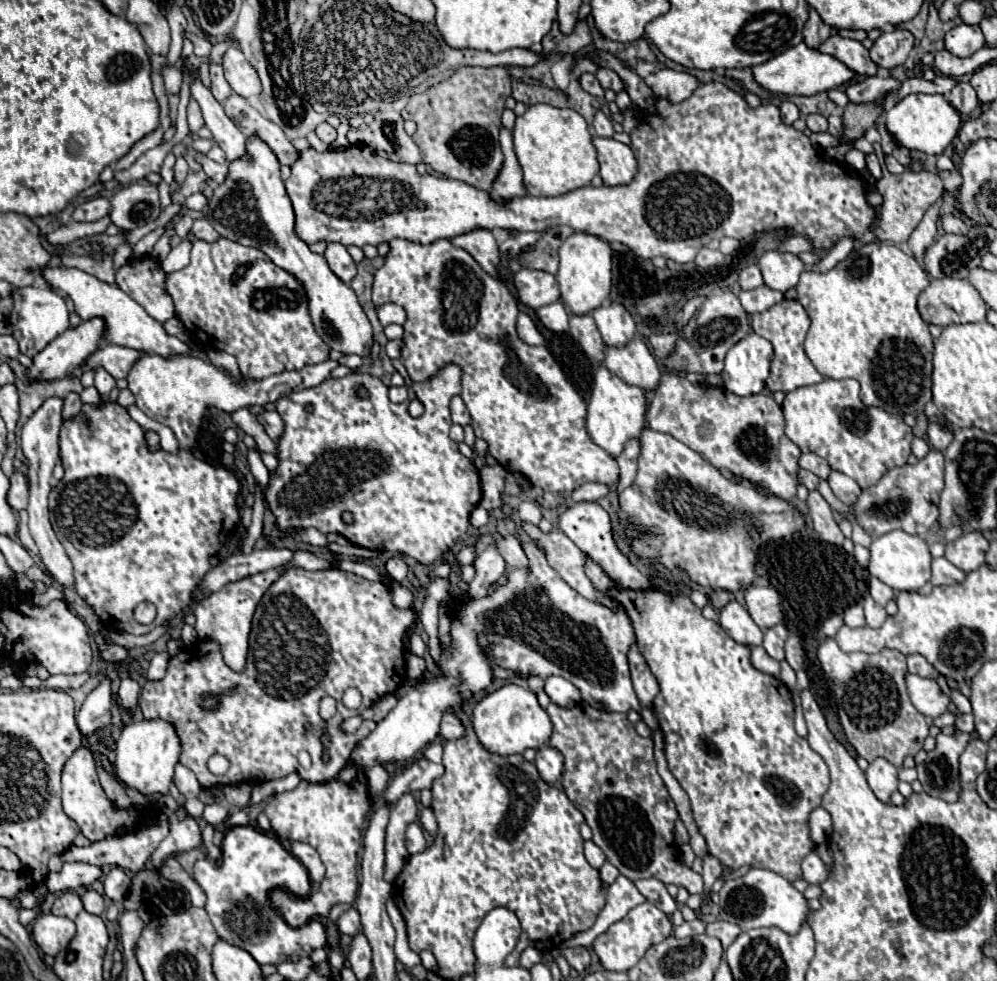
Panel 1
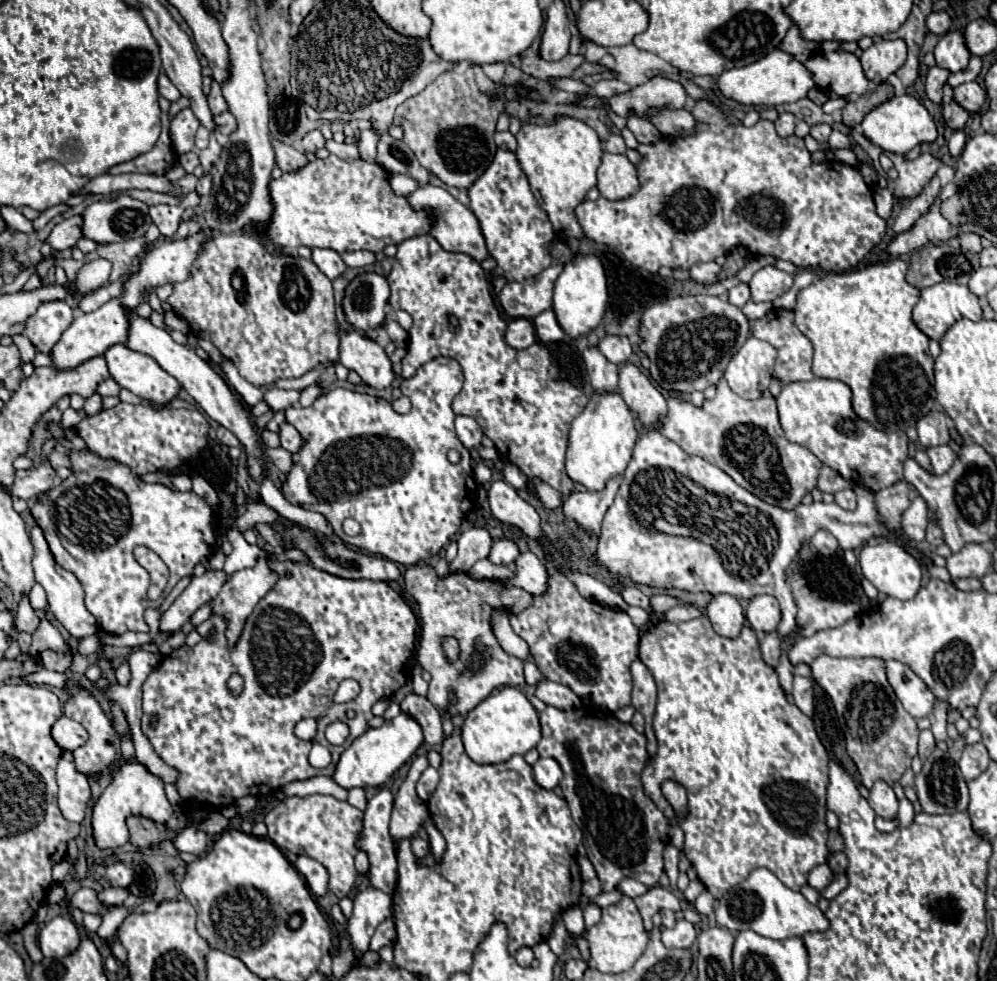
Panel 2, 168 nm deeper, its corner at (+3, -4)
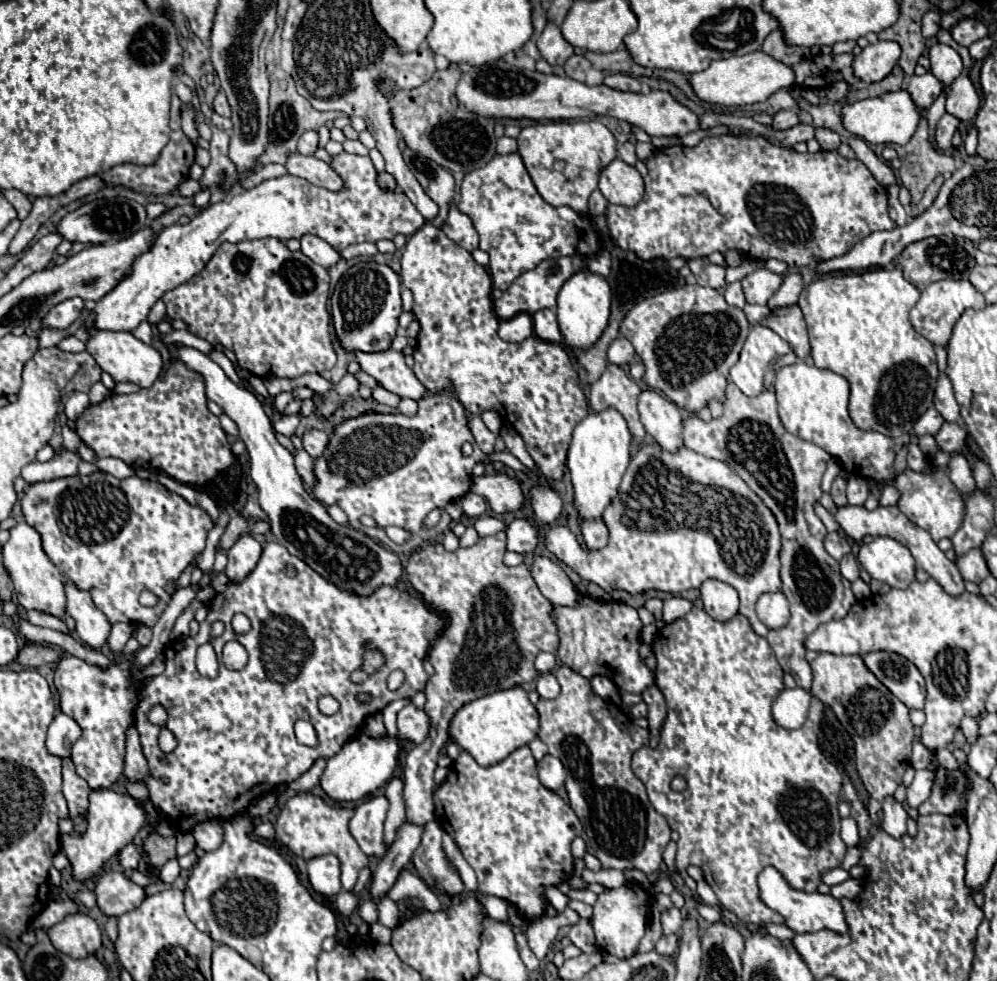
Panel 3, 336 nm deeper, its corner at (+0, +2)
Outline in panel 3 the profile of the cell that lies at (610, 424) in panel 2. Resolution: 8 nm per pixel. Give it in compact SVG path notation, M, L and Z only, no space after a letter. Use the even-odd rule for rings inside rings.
M617 411L589 413L573 431L573 439L567 453L567 467L573 483L573 507L581 519L603 519L605 507L617 497L621 477L629 465L631 435L625 419Z

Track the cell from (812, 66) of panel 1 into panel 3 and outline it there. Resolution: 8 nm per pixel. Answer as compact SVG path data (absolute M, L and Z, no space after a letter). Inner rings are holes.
M755 51L743 57L729 57L729 59L713 61L705 71L691 73L689 83L701 101L725 105L725 107L741 107L741 105L765 101L769 95L773 95L773 91L779 91L781 87L785 89L793 87L795 79L793 79L791 67L785 67L781 61L775 61L763 51Z

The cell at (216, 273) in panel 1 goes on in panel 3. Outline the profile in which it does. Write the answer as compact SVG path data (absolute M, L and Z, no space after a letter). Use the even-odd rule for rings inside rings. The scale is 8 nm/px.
M267 237L259 241L241 241L237 245L223 243L201 273L167 291L161 299L171 319L181 319L187 323L189 333L231 349L237 363L257 377L293 379L305 373L323 373L335 365L337 357L329 339L331 315L327 311L329 273L301 251L289 251L279 239Z

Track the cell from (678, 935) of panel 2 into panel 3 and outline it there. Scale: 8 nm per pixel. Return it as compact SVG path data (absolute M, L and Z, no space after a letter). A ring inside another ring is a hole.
M667 935L667 937L661 937L655 945L655 951L659 955L665 955L665 957L675 957L677 953L677 941L679 941L679 935Z

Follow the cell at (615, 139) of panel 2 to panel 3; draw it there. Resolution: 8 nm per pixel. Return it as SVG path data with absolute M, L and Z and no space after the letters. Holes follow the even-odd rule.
M623 143L623 145L619 145L619 157L627 163L627 165L635 165L635 161L637 161L637 157L635 157L635 145L633 143Z

